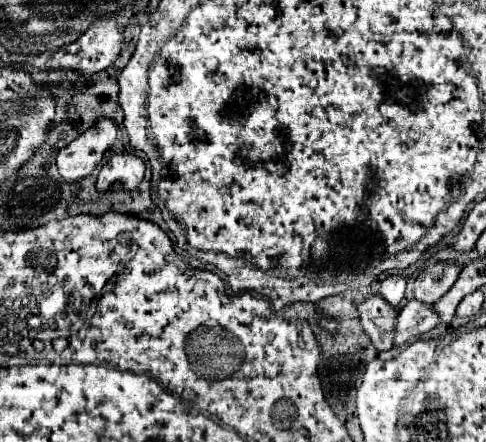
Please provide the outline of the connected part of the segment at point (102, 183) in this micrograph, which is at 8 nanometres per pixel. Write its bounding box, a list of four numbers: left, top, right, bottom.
[96,152,146,192]

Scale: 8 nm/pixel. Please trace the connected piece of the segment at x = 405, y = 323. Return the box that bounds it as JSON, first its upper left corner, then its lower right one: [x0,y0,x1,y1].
[394,300,440,346]

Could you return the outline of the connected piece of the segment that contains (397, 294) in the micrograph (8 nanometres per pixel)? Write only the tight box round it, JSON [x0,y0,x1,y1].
[380,274,406,306]

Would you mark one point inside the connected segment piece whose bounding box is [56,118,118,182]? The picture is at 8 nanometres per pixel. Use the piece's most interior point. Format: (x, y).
(83, 154)

